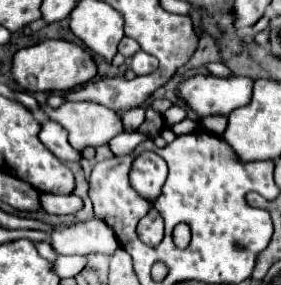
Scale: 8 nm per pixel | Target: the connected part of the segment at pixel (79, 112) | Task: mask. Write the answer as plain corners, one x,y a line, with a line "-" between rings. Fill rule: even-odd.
64,102
60,108
50,108
48,104
38,104
38,108
50,118
62,124
68,130
68,142
74,150
82,152
84,148
92,146
98,148
102,144
108,144
110,138
114,138
118,132
122,132
122,120
116,112
110,108
96,104
96,102

